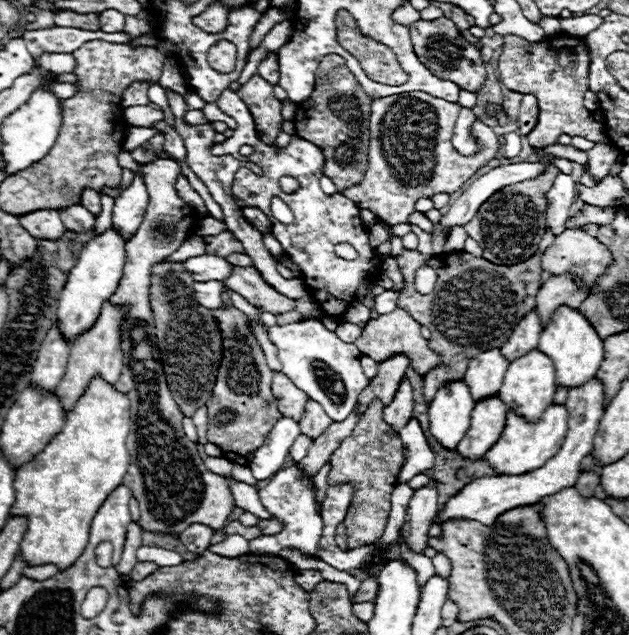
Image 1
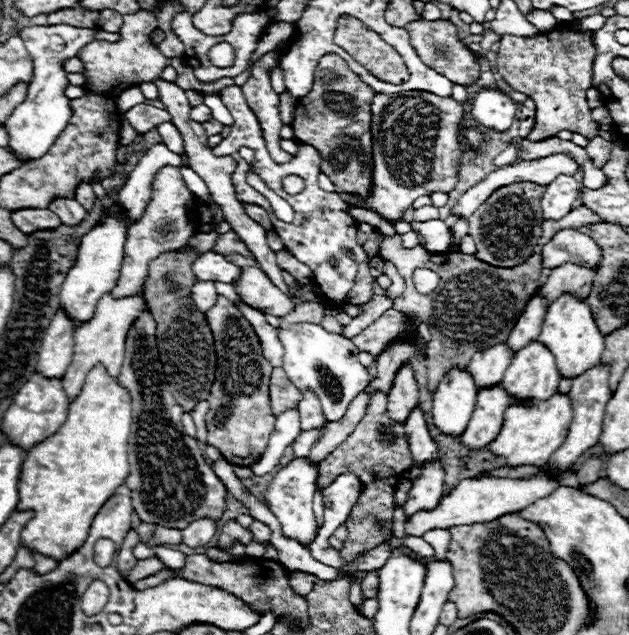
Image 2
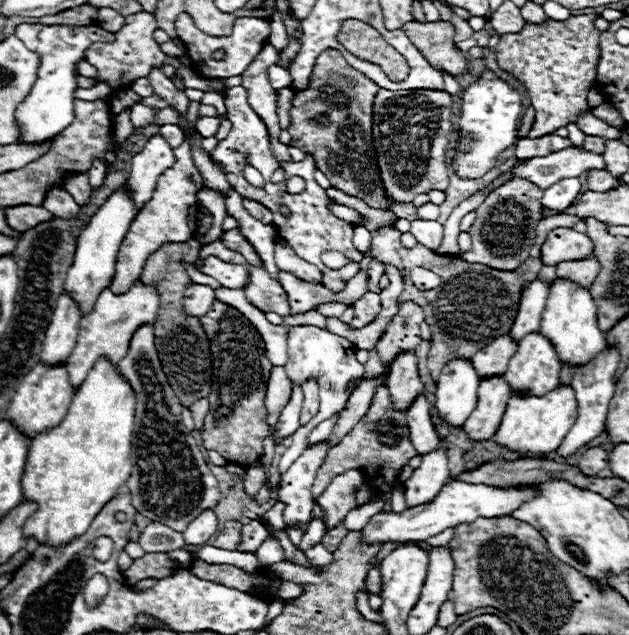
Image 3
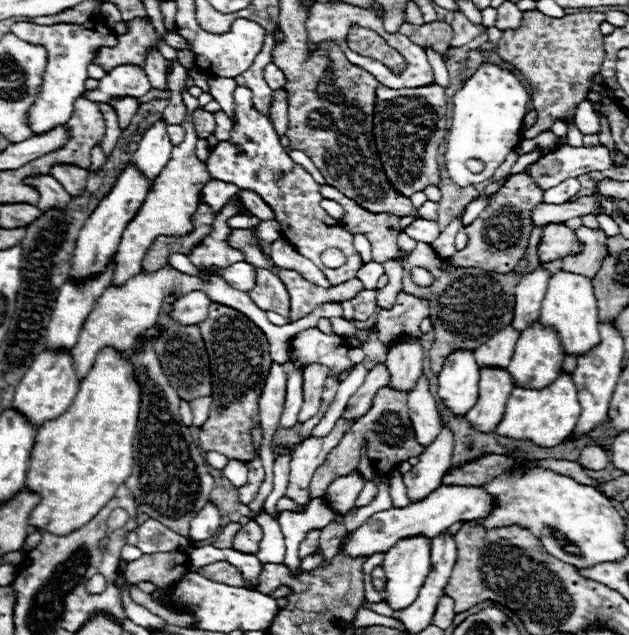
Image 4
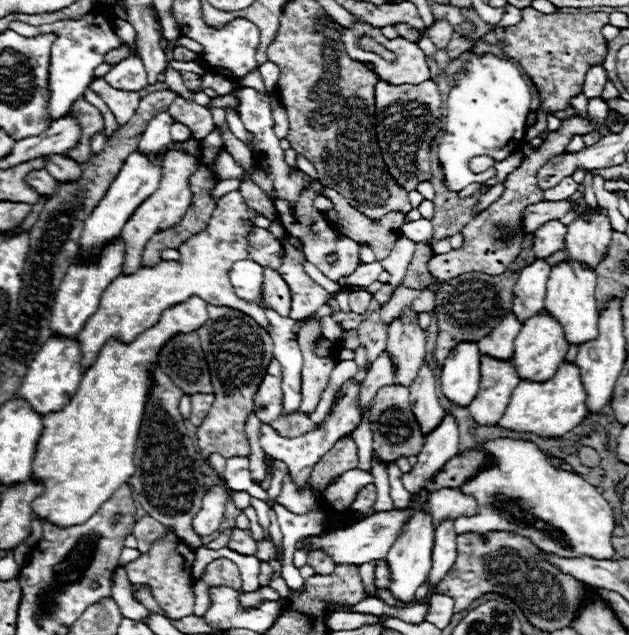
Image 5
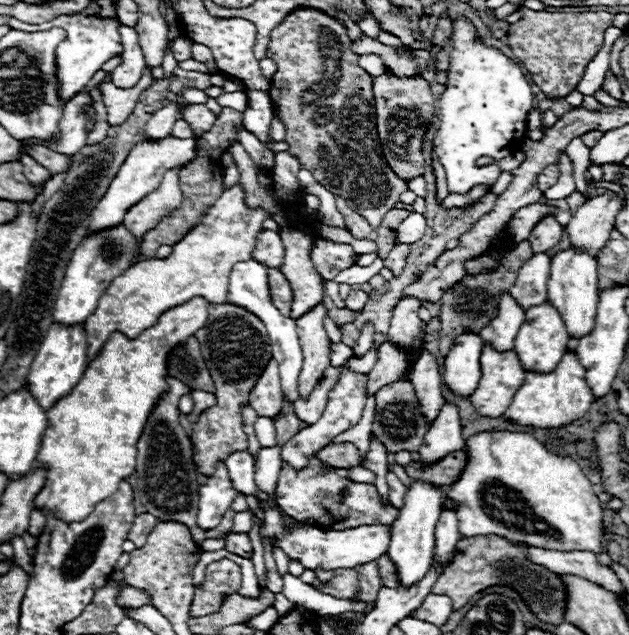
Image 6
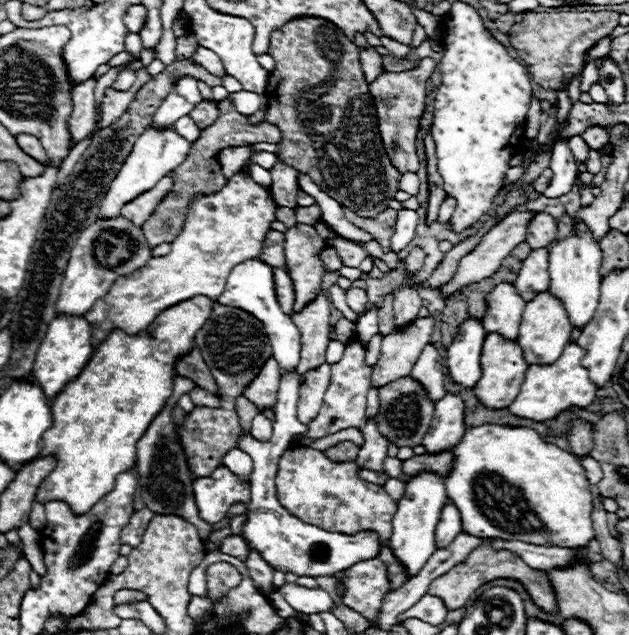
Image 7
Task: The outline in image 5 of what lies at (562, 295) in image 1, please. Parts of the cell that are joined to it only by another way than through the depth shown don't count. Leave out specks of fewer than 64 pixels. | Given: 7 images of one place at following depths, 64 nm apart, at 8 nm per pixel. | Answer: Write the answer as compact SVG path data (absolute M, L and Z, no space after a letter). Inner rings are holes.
M586 206L580 216L568 226L566 234L566 248L568 248L568 258L582 260L596 268L600 258L604 258L608 244L612 236L612 224L608 214L598 208L594 212L590 206ZM582 214L590 214L590 222L582 218Z

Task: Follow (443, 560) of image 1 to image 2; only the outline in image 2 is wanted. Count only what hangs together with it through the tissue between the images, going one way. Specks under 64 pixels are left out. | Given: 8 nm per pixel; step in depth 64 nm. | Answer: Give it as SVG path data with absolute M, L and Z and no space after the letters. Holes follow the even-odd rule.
M430 530L424 534L423 539L434 548L434 556L436 558L446 558L448 545L451 540L451 534L449 530Z

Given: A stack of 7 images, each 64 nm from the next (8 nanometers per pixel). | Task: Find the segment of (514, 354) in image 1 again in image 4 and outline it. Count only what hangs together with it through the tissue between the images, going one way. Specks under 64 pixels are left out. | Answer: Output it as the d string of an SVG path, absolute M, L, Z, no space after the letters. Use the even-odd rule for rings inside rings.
M538 266L536 270L524 274L520 284L516 286L516 300L514 300L514 320L512 324L516 326L518 332L528 328L532 320L540 318L540 308L542 300L546 296L546 286L550 280L550 272Z

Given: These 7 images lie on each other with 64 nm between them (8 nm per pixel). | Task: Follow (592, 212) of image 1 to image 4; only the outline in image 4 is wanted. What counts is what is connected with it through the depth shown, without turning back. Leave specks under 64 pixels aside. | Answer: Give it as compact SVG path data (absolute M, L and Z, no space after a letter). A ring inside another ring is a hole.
M320 186L320 194L324 194L324 198L338 202L344 208L344 216L342 216L342 224L350 234L364 234L370 244L372 244L372 258L374 260L390 260L394 256L398 256L398 230L396 228L388 228L388 214L372 214L366 212L364 208L360 208L356 202L352 202L350 198L346 198L340 190L336 190L334 186ZM534 228L530 234L530 242L526 248L526 258L520 264L526 264L514 272L508 274L488 274L486 270L476 270L476 268L458 268L452 272L444 272L440 270L442 260L436 256L436 252L432 250L430 244L418 244L416 250L404 260L404 292L416 294L420 298L428 298L430 302L430 320L434 324L434 344L430 348L430 362L432 362L432 372L438 374L442 370L442 364L446 360L446 356L452 350L458 348L476 348L480 344L484 344L492 334L496 334L496 330L504 328L508 322L512 322L514 316L514 288L520 282L522 274L528 270L534 270L540 264L540 258L536 254L538 242L542 236L542 228ZM412 268L426 268L432 276L434 276L434 284L432 286L418 286L412 282L410 278L410 270Z

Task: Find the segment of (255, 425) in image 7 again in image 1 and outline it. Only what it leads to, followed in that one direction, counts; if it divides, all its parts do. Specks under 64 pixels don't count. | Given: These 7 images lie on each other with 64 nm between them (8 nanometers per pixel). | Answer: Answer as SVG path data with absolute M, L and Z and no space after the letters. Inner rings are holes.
M292 464L288 468L278 470L270 478L268 486L258 490L264 508L284 524L284 530L276 536L264 536L264 538L260 536L260 538L252 540L250 542L250 554L276 554L280 548L292 546L292 548L302 550L308 556L314 556L318 540L320 540L322 520L320 520L318 512L314 510L314 494L312 494L310 486L312 486L312 476L310 478L304 476L302 470L298 468L298 464Z

